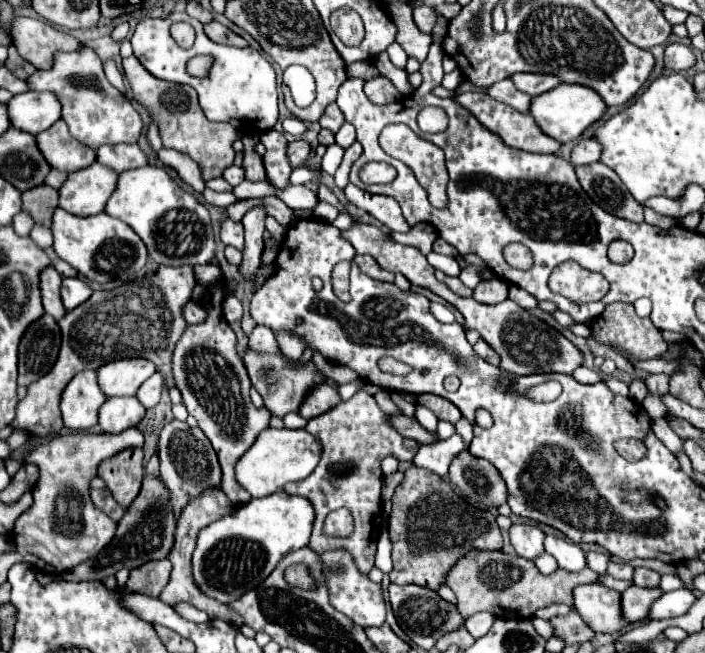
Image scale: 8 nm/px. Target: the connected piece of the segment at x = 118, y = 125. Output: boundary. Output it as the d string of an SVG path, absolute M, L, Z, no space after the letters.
M83 47L81 51L75 51L75 53L57 53L55 63L49 71L39 69L27 81L29 81L31 89L35 89L35 91L51 91L57 95L57 99L63 105L63 121L69 125L69 131L77 141L81 141L93 149L97 149L103 143L137 143L139 141L141 131L143 131L143 121L141 121L139 113L133 109L133 105L107 81L105 73L103 73L103 65L95 51Z

